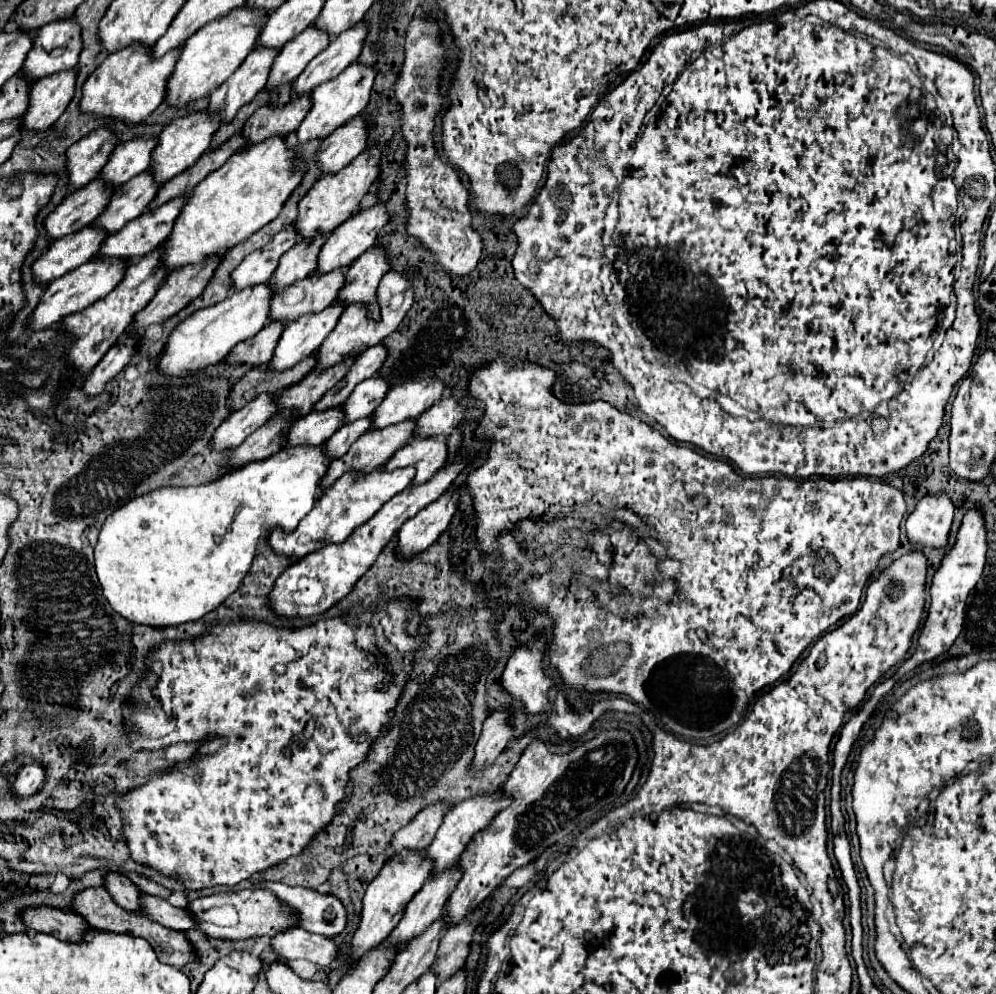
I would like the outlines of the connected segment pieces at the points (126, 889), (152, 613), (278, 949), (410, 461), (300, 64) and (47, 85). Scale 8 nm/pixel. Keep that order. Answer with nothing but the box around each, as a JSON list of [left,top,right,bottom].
[[104,872,140,912],[94,446,328,626],[270,928,338,966],[384,438,446,486],[266,26,330,92],[20,70,74,130]]

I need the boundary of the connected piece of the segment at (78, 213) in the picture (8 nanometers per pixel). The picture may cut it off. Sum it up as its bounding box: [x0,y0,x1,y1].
[44,180,112,242]

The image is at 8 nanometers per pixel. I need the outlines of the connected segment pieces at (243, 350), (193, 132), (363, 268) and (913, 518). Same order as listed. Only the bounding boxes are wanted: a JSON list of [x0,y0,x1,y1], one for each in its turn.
[[224,322,284,366],[148,110,218,184],[336,248,390,314],[906,494,954,548]]

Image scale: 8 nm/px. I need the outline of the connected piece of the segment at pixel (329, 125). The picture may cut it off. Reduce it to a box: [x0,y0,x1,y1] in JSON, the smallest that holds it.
[296,64,376,144]

